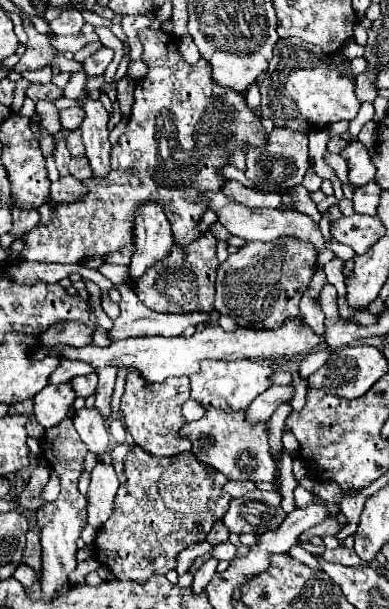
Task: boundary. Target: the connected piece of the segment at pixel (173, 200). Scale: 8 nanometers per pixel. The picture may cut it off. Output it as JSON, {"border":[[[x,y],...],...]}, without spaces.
{"border":[[[142,28],[138,30],[138,40],[142,42],[142,62],[148,66],[148,74],[142,78],[142,80],[136,80],[134,82],[134,106],[132,106],[132,114],[130,114],[130,120],[126,124],[126,130],[124,134],[120,136],[118,144],[112,148],[112,154],[110,154],[110,162],[112,162],[112,170],[108,174],[106,180],[86,180],[84,184],[88,186],[88,194],[80,200],[80,202],[74,202],[74,204],[60,204],[56,210],[52,210],[52,220],[42,226],[38,224],[36,228],[32,228],[26,236],[24,236],[24,250],[22,250],[22,256],[26,260],[38,260],[38,262],[58,262],[58,264],[80,264],[84,262],[84,258],[96,258],[96,256],[108,256],[112,252],[118,252],[126,246],[130,246],[132,238],[134,238],[134,220],[136,220],[136,214],[138,214],[138,208],[140,204],[146,204],[146,200],[154,200],[156,204],[160,204],[162,208],[166,208],[166,218],[170,222],[170,228],[172,228],[172,238],[174,238],[174,244],[182,244],[182,248],[186,248],[186,244],[194,242],[202,232],[200,232],[200,220],[202,220],[202,214],[208,210],[206,208],[206,200],[198,200],[198,196],[204,196],[206,192],[220,192],[222,186],[226,184],[226,178],[220,174],[220,170],[228,164],[228,158],[232,152],[242,152],[246,154],[246,148],[258,148],[258,144],[266,144],[266,130],[262,126],[262,118],[258,114],[254,114],[252,108],[248,108],[248,102],[246,102],[246,96],[238,96],[238,92],[230,92],[230,88],[222,88],[220,84],[214,84],[212,76],[210,76],[210,64],[206,64],[206,60],[198,60],[196,64],[188,64],[178,46],[176,46],[176,40],[172,34],[166,34],[164,30],[152,30],[152,28]]]}

